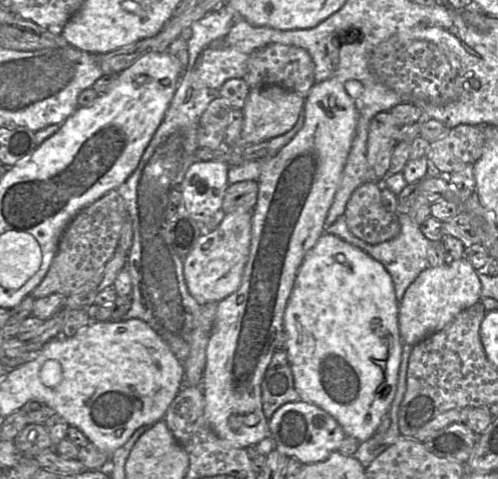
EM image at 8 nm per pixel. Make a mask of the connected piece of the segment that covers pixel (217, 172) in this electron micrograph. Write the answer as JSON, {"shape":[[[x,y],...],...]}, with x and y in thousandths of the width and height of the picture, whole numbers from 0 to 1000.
{"shape":[[[392,336],[361,386],[369,432],[400,466],[420,461],[446,432],[462,347],[450,336]]]}

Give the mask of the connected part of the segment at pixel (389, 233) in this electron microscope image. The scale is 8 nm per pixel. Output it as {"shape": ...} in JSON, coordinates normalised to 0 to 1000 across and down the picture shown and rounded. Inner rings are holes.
{"shape":[[[733,380],[707,403],[691,453],[703,484],[755,511],[795,497],[805,470],[797,445],[781,443],[765,418],[765,384]]]}

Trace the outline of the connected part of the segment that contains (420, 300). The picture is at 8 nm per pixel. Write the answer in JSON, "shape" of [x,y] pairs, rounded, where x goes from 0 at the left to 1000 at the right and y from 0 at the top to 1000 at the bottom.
{"shape":[[[932,537],[880,557],[859,557],[821,595],[801,633],[799,676],[809,716],[831,722],[861,699],[888,689],[924,651],[964,626],[960,568]]]}

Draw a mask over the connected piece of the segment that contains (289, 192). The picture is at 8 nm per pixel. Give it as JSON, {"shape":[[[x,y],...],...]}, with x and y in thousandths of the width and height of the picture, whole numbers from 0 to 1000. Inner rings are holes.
{"shape":[[[665,163],[651,171],[637,171],[629,177],[616,200],[608,223],[610,259],[590,288],[570,305],[554,324],[524,334],[524,355],[518,370],[518,415],[506,449],[506,499],[502,532],[486,576],[486,589],[478,605],[436,635],[436,651],[426,693],[414,727],[414,760],[408,777],[402,810],[412,837],[412,873],[428,900],[446,916],[460,921],[474,935],[496,935],[502,929],[518,927],[530,914],[540,912],[540,885],[526,848],[524,802],[532,775],[552,737],[552,720],[558,697],[570,691],[570,656],[586,612],[596,570],[616,528],[635,511],[647,489],[653,484],[653,461],[661,436],[669,424],[685,365],[695,342],[711,286],[713,263],[719,248],[719,234],[713,207],[705,203],[679,163]]]}

